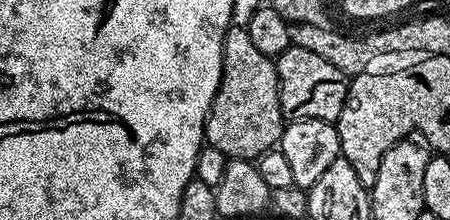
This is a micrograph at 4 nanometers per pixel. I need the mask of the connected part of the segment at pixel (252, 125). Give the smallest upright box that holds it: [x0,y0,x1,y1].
[205,25,287,160]

